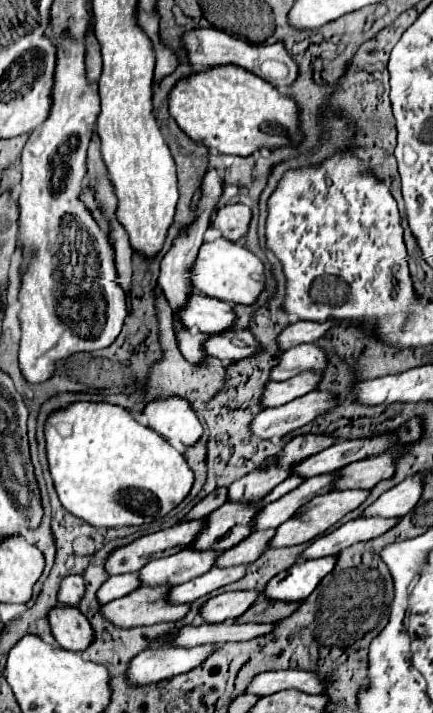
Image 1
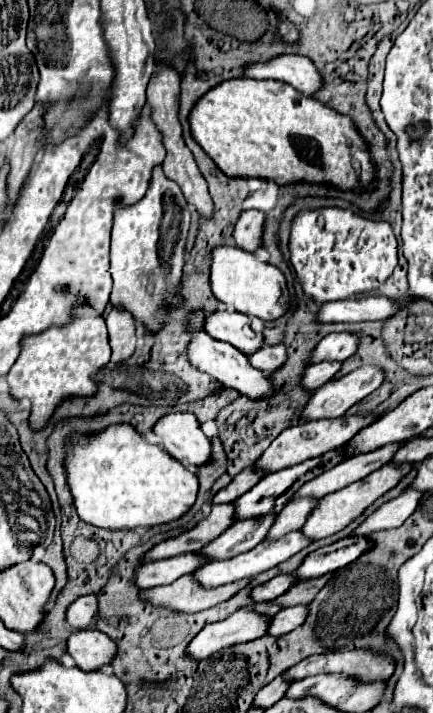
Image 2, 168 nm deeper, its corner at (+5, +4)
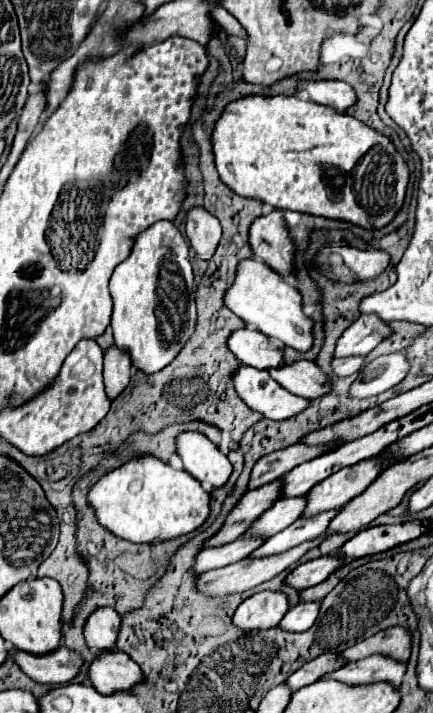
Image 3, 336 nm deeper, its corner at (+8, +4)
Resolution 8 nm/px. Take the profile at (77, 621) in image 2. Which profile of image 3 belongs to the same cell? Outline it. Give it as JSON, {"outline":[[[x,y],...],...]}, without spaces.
{"outline":[[[110,607],[96,609],[88,617],[88,623],[84,627],[86,643],[94,653],[116,649],[114,645],[118,639],[118,631],[120,631],[120,615]]]}

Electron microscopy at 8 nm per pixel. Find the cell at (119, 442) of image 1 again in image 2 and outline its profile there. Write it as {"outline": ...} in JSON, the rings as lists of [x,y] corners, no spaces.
{"outline":[[[113,423],[93,433],[71,433],[65,447],[65,475],[79,519],[103,529],[137,529],[173,521],[181,517],[197,497],[197,477],[171,457],[161,445],[153,445],[129,423]]]}

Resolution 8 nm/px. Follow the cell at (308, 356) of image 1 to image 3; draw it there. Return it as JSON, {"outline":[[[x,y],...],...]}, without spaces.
{"outline":[[[360,315],[338,339],[336,357],[348,355],[368,355],[376,345],[392,335],[392,327],[384,323],[378,315]]]}

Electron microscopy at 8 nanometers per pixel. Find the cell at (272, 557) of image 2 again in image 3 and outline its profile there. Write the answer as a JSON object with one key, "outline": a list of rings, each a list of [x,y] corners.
{"outline":[[[336,507],[332,511],[322,511],[320,515],[316,515],[316,519],[298,519],[296,523],[292,523],[290,527],[286,527],[284,531],[272,535],[270,539],[266,539],[266,543],[262,547],[258,547],[250,557],[268,557],[268,555],[276,555],[282,551],[288,551],[304,541],[316,539],[318,535],[322,535],[328,529],[328,523],[342,511],[342,507]]]}

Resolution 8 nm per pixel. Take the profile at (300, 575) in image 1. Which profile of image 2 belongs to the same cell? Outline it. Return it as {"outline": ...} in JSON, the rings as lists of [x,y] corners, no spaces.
{"outline":[[[367,537],[341,539],[333,545],[327,545],[327,547],[321,547],[317,551],[309,553],[301,561],[301,565],[295,569],[295,575],[299,575],[299,579],[313,579],[313,577],[327,575],[339,567],[349,565],[367,549],[369,549]]]}

